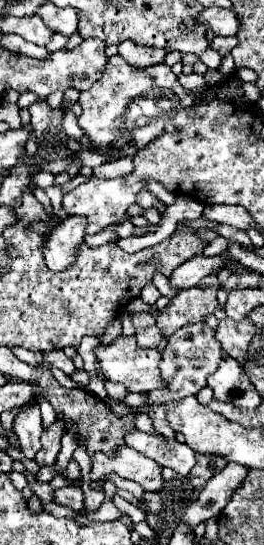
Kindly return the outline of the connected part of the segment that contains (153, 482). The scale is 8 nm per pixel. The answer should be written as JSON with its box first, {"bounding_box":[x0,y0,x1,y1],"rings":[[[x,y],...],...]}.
{"bounding_box":[91,445,163,491],"rings":[[[121,445],[111,457],[105,453],[93,455],[91,481],[103,481],[109,473],[117,473],[119,477],[131,479],[139,483],[145,491],[159,491],[163,487],[161,467],[127,445]]]}

